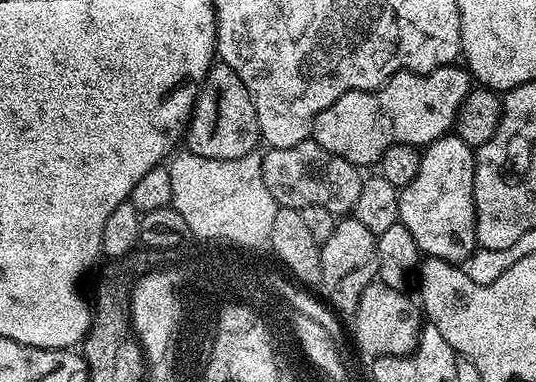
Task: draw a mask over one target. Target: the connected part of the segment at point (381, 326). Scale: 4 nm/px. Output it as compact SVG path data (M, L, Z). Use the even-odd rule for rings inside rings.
M380 279L372 281L363 291L356 312L352 314L355 345L364 345L378 355L406 357L417 346L423 328L423 313L418 302L409 298L408 292L387 287Z

